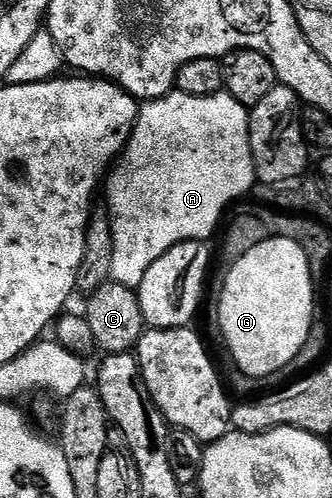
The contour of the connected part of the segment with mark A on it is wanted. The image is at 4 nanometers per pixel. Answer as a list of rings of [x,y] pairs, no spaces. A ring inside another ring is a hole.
[[[176,89],[170,91],[161,99],[150,99],[140,104],[137,113],[137,124],[133,126],[129,143],[107,179],[107,187],[109,183],[107,210],[109,216],[113,219],[113,236],[115,237],[115,254],[111,257],[112,282],[136,289],[143,281],[143,273],[147,273],[147,269],[151,269],[151,265],[155,265],[155,261],[159,261],[159,257],[163,257],[163,253],[167,253],[167,249],[171,249],[180,243],[208,240],[207,237],[216,229],[217,222],[220,221],[221,214],[225,211],[225,206],[232,199],[237,199],[240,195],[247,194],[248,191],[250,194],[254,190],[253,154],[249,148],[249,112],[250,108],[244,107],[239,101],[235,101],[235,97],[231,97],[227,93],[195,97]]]

